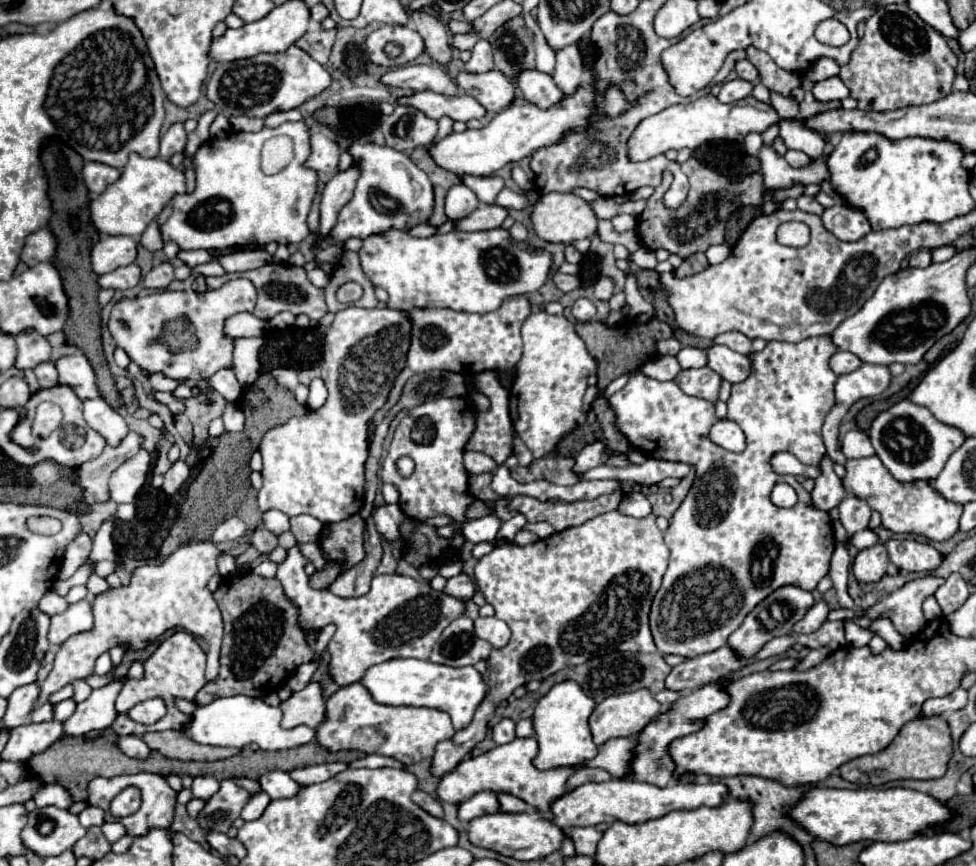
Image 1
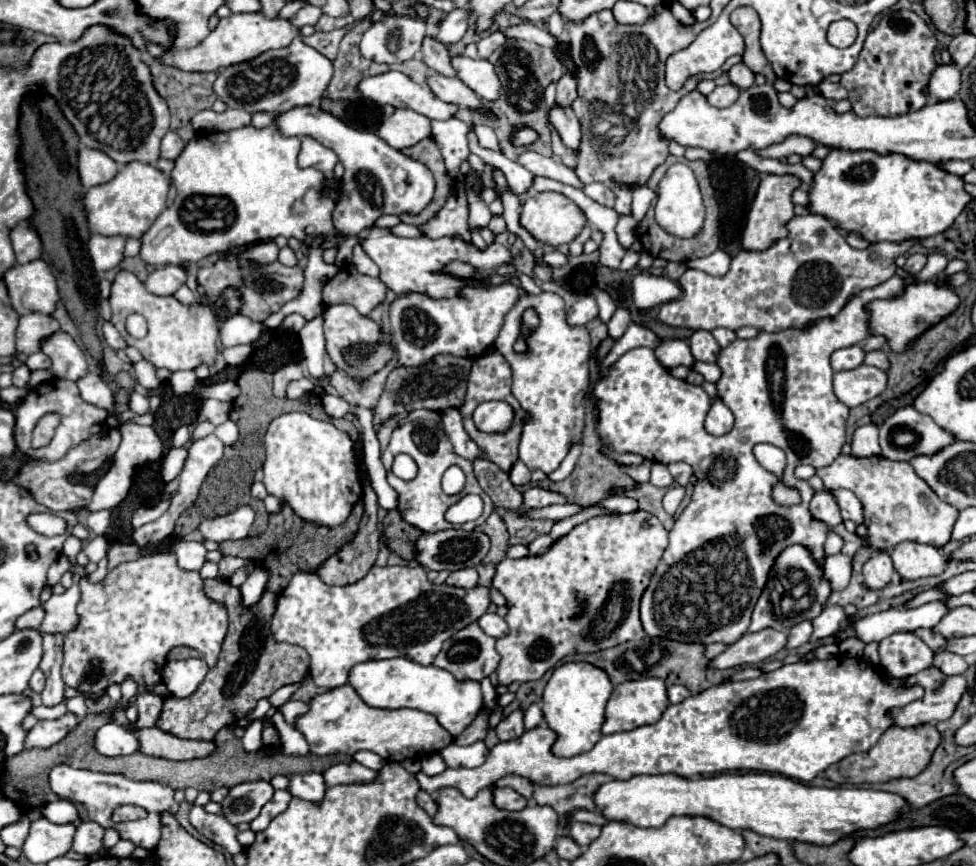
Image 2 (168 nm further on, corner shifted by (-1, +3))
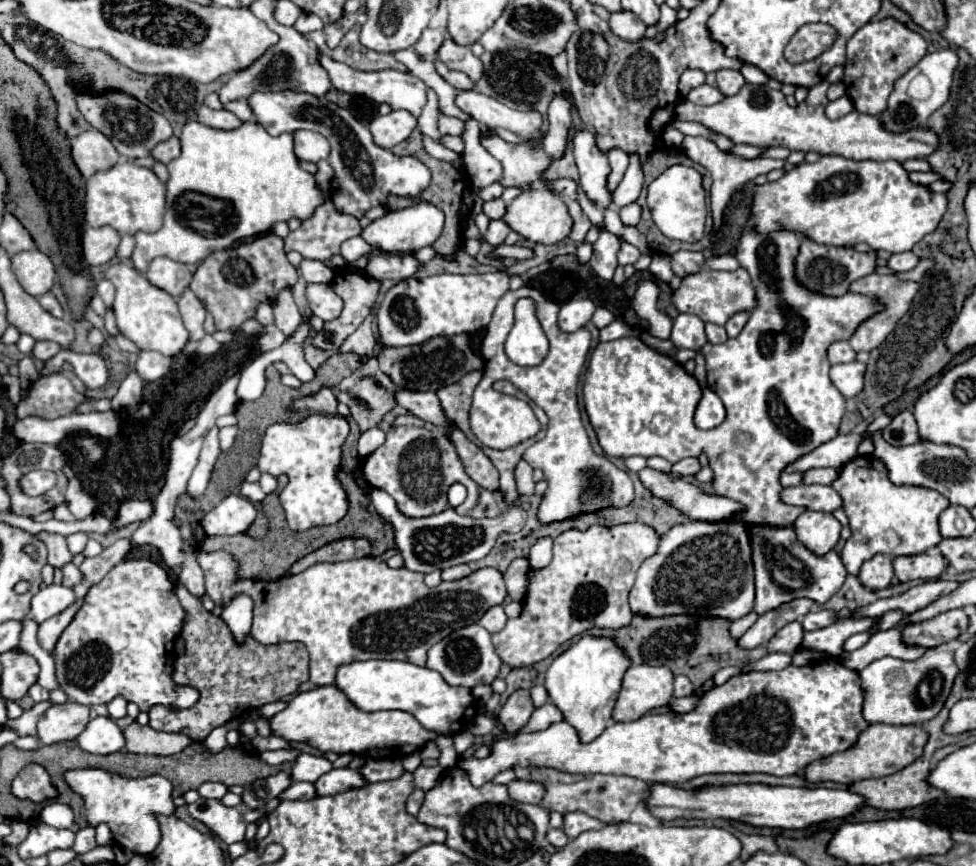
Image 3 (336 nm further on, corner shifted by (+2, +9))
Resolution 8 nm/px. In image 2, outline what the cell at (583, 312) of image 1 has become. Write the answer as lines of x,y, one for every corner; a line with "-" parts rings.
580,296
576,300
576,304
568,310
566,322
570,326
584,326
590,320
594,320
598,316
598,304
594,300
594,296

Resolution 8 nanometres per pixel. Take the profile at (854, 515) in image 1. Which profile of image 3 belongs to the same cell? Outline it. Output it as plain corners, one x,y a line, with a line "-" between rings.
801,484
791,486
783,490
783,502
791,502
795,506
805,506
809,510
821,510
821,512
835,512
843,508
843,498
839,492
835,492
831,486
821,484

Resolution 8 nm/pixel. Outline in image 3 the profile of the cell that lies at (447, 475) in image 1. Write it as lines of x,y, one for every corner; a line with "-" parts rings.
429,422
417,426
393,426
393,430
387,432
385,444
365,458
363,472
367,482
389,492
397,502
399,512
409,518
425,518
451,508
447,500
447,488
453,480
459,480
467,486
467,500
455,508
457,514
471,512
479,502
479,486
465,472
449,434

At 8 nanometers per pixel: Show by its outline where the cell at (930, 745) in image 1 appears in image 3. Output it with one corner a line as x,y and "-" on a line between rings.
869,724
863,734
859,734
859,742
843,752
837,752
833,756
827,756
819,762
811,762
811,766
805,768
805,778
809,782
841,782
841,784
851,784
857,780
865,778
881,778
881,776
891,776
905,766
913,764
921,754
927,744
929,734
915,724
909,726
891,726
891,724

